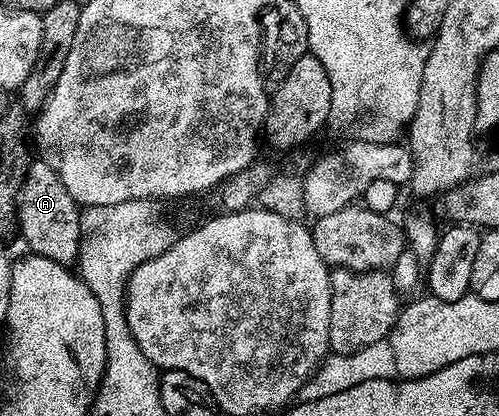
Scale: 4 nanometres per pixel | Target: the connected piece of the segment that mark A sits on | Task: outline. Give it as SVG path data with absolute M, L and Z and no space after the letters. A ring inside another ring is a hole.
M41 159L31 160L30 170L24 179L24 187L18 196L18 228L20 237L26 240L31 254L55 261L67 267L79 260L84 244L82 228L83 210L78 201L68 195L68 187L60 183L60 175Z

